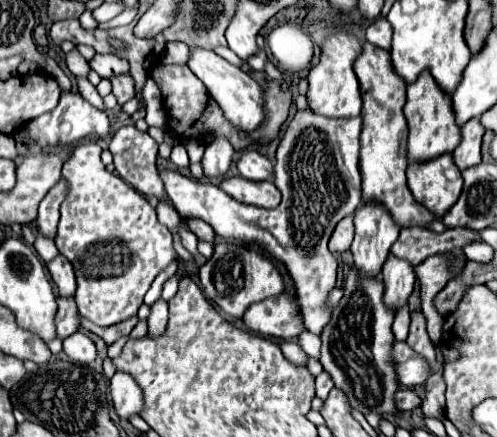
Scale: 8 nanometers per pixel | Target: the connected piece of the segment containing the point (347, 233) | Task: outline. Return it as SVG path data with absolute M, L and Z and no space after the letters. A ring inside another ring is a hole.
M347 215L345 219L341 219L329 239L329 251L331 253L343 253L351 247L353 241L353 217Z

